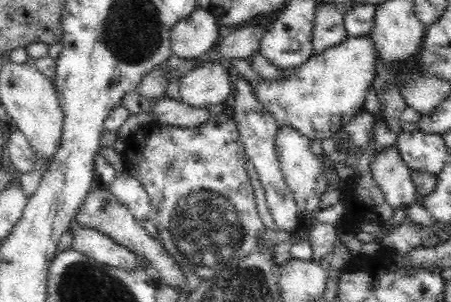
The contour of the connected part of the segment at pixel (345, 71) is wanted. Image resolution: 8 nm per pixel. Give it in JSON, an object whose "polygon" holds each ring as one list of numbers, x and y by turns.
{"polygon":[[372,34,359,37,348,37,340,44,324,50,322,54,312,55,308,62,292,68,288,71,290,76,282,82,270,82,256,78,252,83,254,93,258,95,258,99,270,109,274,114,274,119,278,124,290,124,298,132,306,135,311,141,318,142,331,138,337,131,341,130,353,117,366,112,364,107,366,98,370,94,370,88,378,76,378,47,374,43]]}

